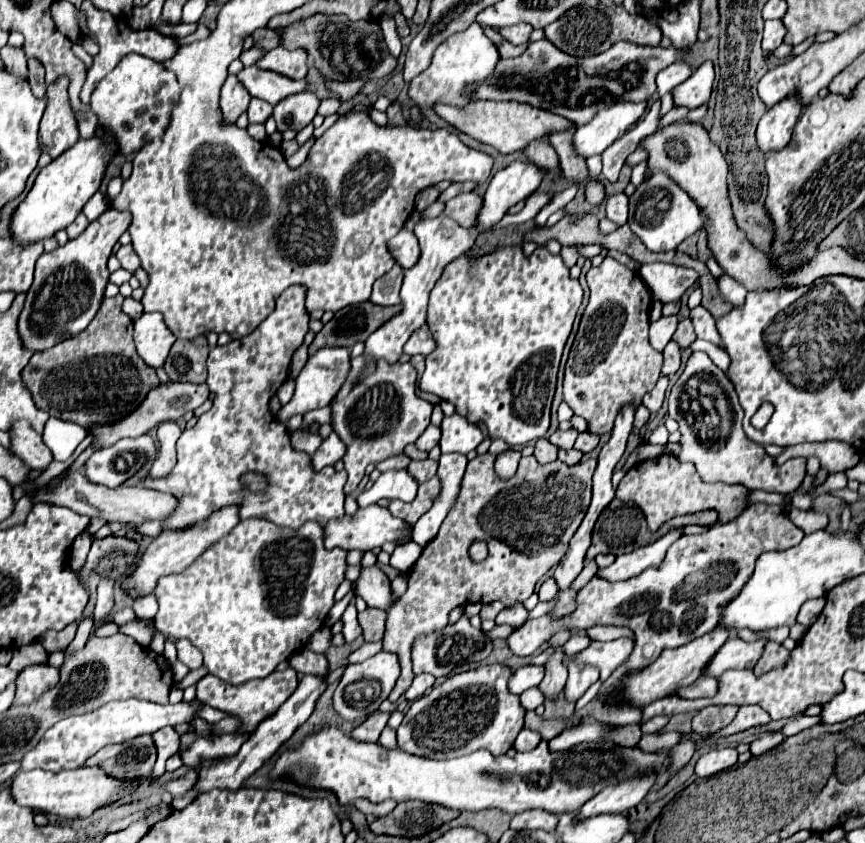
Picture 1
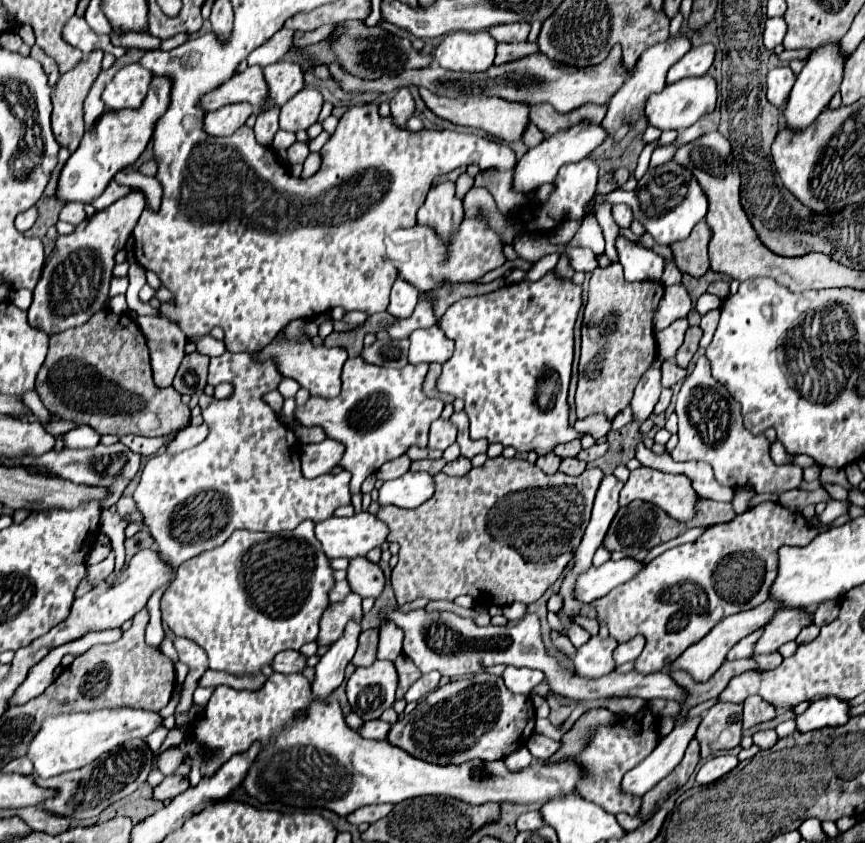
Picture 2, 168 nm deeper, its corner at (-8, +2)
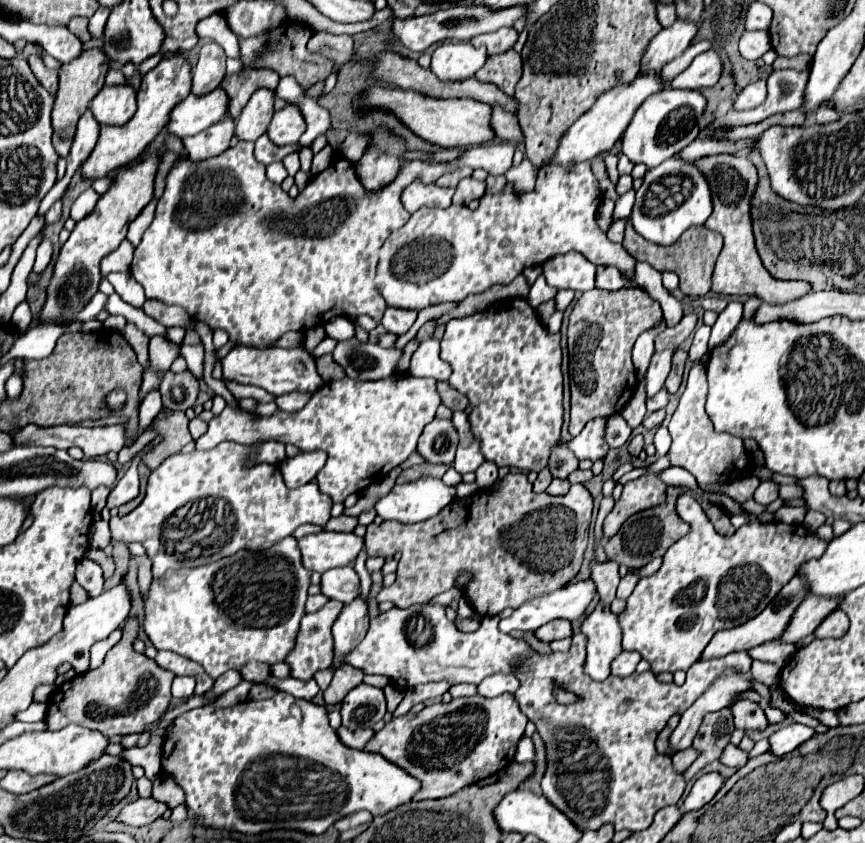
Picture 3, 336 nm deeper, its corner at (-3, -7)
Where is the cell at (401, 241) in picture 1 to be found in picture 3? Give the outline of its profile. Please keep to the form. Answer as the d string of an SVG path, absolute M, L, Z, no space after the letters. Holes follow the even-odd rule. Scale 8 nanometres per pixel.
M582 162L572 168L544 168L536 180L536 188L528 194L516 194L510 184L502 194L484 194L476 210L470 210L466 206L450 206L446 210L422 208L420 212L412 214L406 226L392 232L380 248L376 272L378 292L384 296L388 306L408 310L422 310L426 306L442 302L460 302L470 294L488 290L492 284L512 282L526 266L542 264L550 256L566 254L570 250L582 252L594 264L618 268L622 278L634 284L632 272L636 268L636 258L628 256L622 244L610 242L596 224L596 210L600 200L602 194L598 180L592 174L590 162Z

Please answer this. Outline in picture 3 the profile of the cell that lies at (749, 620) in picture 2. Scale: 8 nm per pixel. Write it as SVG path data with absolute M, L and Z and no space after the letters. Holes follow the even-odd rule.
M794 576L794 578L778 592L778 596L776 596L756 618L752 618L752 620L748 620L748 622L744 622L744 624L740 624L740 626L736 626L736 628L716 632L716 636L710 640L710 644L708 644L706 650L702 652L702 658L700 658L700 660L720 658L720 656L724 656L724 654L728 654L728 652L750 650L750 648L754 648L754 646L758 646L758 644L776 640L776 638L784 632L784 628L786 628L786 624L788 624L792 612L796 610L796 606L798 606L806 596L808 596L808 588L804 588L804 580L800 580L798 576Z

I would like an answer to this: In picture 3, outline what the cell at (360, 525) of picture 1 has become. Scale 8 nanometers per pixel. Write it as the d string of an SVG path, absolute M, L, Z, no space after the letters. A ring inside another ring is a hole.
M318 532L298 540L306 568L324 574L336 566L352 566L364 548L364 538L354 532Z

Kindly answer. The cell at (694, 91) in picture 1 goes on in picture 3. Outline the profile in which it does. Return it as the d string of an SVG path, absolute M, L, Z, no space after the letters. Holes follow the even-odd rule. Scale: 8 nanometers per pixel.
M666 88L658 94L652 94L636 110L632 122L622 134L622 152L632 162L642 162L648 168L658 166L660 162L672 158L678 150L688 146L700 130L700 118L706 110L706 98L698 90L674 90Z

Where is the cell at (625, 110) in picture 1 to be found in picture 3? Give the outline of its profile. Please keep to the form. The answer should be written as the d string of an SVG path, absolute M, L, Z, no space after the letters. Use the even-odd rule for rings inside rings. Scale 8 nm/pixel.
M676 20L670 28L664 28L660 34L656 34L648 44L648 48L644 50L640 74L650 70L660 74L670 60L678 58L690 46L696 30L698 30L696 24L686 20Z

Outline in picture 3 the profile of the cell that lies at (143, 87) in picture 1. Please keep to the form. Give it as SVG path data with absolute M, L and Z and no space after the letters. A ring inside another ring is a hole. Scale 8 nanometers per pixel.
M128 82L118 86L104 86L90 102L90 108L100 124L122 126L136 112L136 90Z

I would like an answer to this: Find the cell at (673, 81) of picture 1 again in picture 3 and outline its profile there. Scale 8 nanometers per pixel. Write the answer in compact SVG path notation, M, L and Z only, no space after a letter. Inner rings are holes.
M714 50L702 52L694 58L694 62L680 72L672 80L672 88L688 88L688 90L698 90L704 86L714 86L722 74L722 62L720 56Z

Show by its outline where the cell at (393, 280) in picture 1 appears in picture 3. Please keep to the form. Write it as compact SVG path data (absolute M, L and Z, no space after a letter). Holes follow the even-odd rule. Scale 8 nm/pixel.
M388 308L384 312L384 318L382 318L382 326L388 330L388 332L394 332L394 334L404 334L410 330L410 326L414 324L416 320L416 314L418 312L412 312L412 310L404 310L404 308Z

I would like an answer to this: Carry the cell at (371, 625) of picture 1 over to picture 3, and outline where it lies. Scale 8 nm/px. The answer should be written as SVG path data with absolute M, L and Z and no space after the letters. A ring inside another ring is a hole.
M340 666L340 668L336 668L330 686L324 690L326 704L342 702L344 696L362 682L362 678L364 678L364 672L360 672L358 668L352 668L352 666Z

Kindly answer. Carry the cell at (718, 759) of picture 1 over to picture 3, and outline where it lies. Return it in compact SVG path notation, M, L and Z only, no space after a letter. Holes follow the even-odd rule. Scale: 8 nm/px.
M708 772L700 776L684 800L684 810L690 812L708 804L716 796L716 792L722 788L722 784L724 784L724 776L718 772Z

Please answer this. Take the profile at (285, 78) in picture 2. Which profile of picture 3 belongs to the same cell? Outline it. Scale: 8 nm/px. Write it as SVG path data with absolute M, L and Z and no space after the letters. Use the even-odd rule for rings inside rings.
M260 88L252 94L248 104L242 108L240 118L236 120L236 136L240 140L256 140L266 132L272 116L274 116L274 90Z

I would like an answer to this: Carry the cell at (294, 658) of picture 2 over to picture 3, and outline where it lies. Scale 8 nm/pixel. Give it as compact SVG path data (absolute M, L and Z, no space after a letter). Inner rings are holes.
M248 662L240 672L242 672L242 678L248 682L264 682L272 678L270 664L262 664L262 662Z

